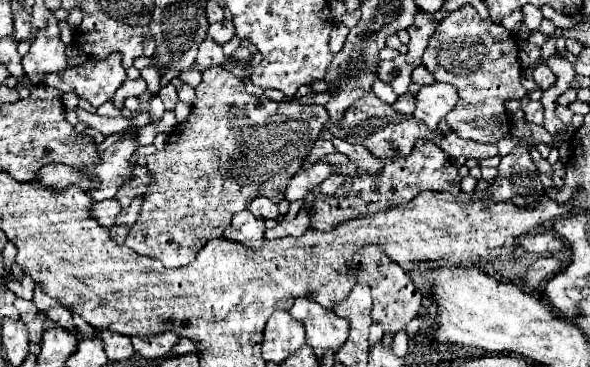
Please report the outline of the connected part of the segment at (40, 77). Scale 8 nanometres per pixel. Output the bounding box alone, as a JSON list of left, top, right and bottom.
[22,17,68,85]

